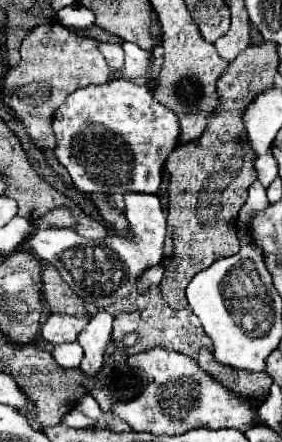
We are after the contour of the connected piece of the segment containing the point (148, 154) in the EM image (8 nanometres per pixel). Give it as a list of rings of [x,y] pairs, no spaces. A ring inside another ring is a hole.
[[[109,80],[101,86],[85,86],[81,90],[75,90],[55,112],[53,130],[57,136],[55,154],[59,162],[67,168],[73,184],[87,194],[155,194],[161,184],[163,164],[179,142],[179,120],[175,112],[159,104],[147,86],[137,86],[129,80]]]

